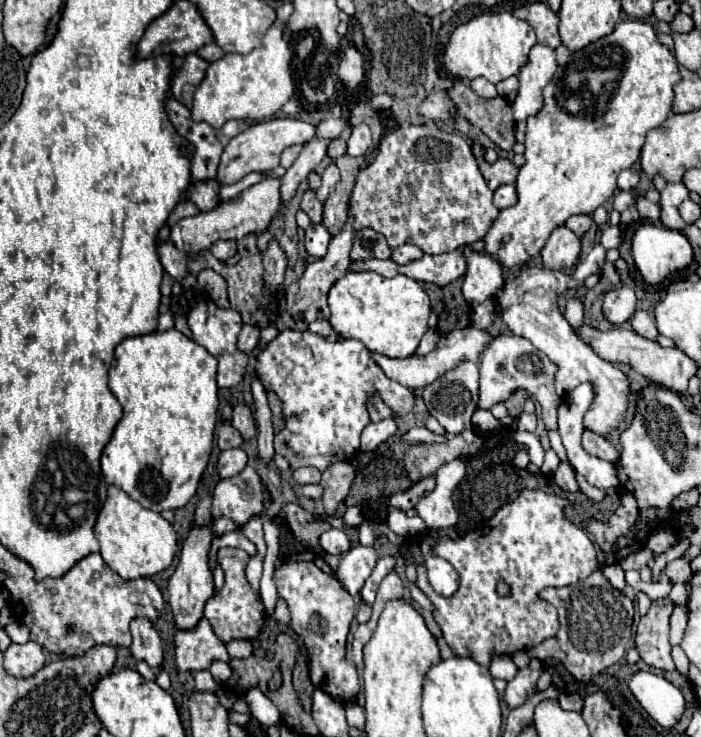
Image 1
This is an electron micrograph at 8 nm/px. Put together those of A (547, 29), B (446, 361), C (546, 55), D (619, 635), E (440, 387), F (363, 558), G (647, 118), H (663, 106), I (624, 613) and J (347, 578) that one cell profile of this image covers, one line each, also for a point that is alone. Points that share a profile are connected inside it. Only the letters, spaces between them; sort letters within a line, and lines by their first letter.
A
B
C
D I
E
F J
G H

